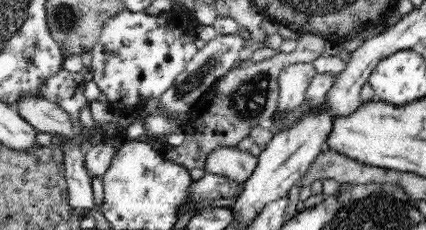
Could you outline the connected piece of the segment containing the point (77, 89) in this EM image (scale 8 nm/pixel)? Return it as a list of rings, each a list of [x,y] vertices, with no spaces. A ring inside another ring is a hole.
[[[63,67],[45,81],[42,96],[63,109],[74,123],[80,122],[80,110],[90,104],[85,98],[86,82],[81,74],[69,72]]]

